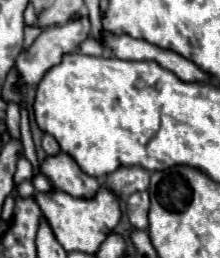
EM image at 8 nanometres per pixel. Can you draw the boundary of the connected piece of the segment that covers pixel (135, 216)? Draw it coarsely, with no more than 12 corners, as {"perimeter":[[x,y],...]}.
{"perimeter":[[148,192],[126,200],[126,212],[134,228],[148,228]]}

